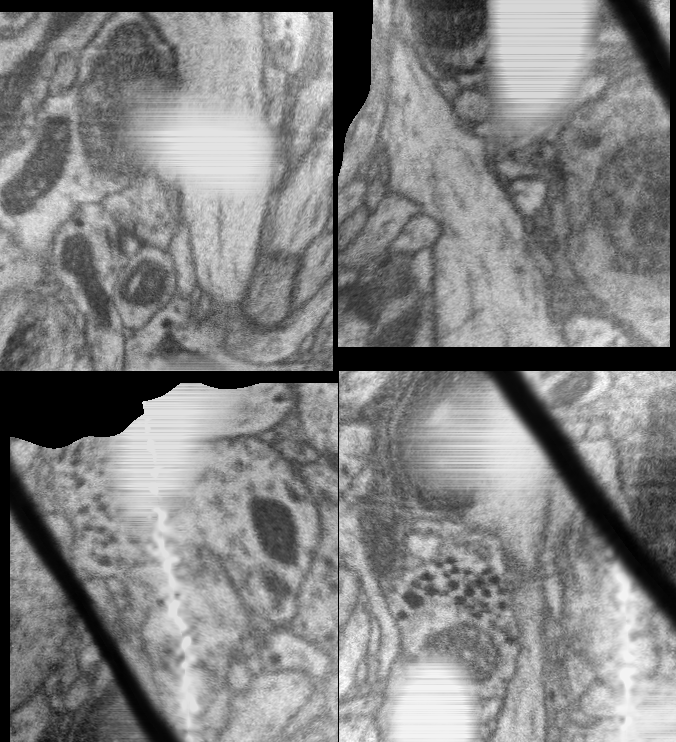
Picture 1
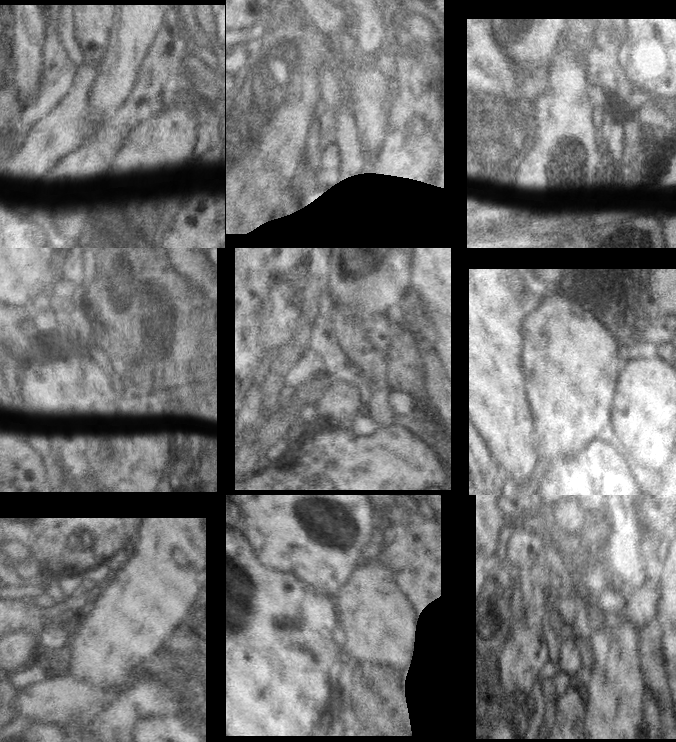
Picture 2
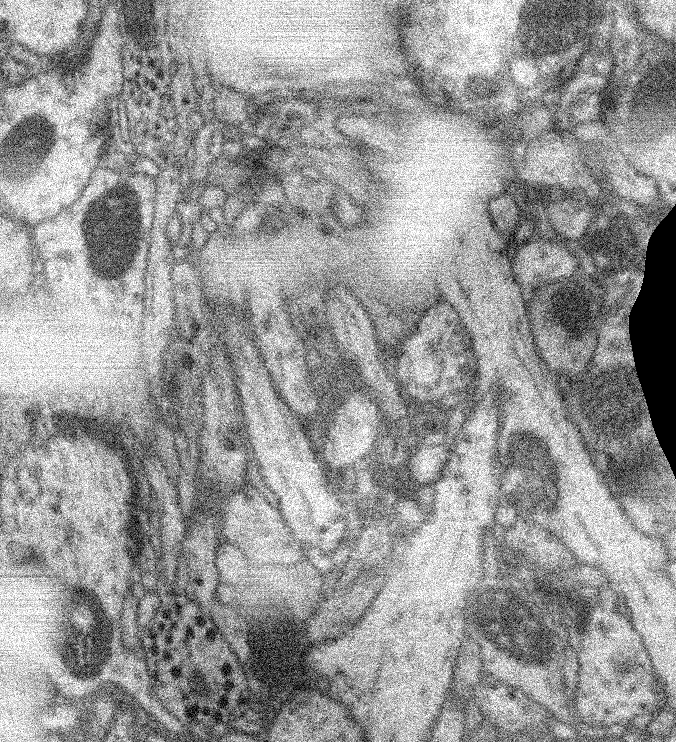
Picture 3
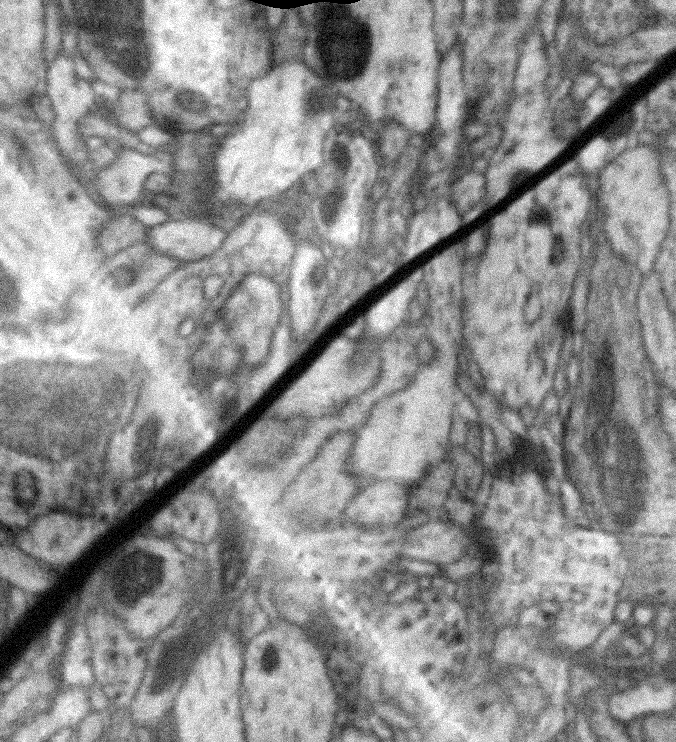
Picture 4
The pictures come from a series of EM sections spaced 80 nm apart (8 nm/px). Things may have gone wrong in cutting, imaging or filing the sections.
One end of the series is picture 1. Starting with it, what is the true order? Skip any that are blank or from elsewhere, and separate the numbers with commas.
1, 3, 2, 4

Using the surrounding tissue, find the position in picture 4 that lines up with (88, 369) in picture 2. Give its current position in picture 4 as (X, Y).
(554, 493)

